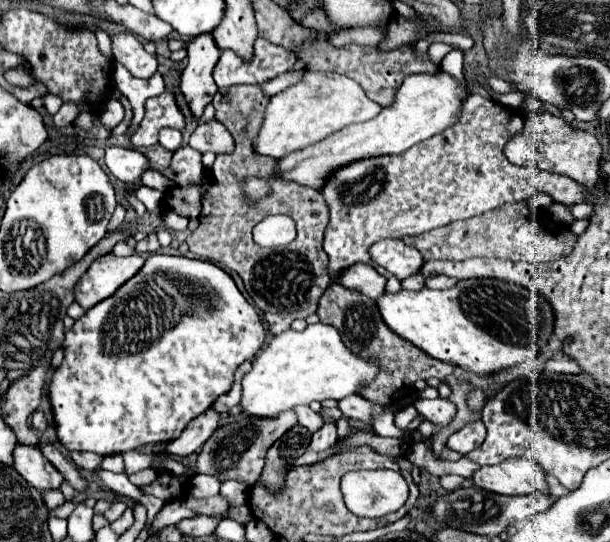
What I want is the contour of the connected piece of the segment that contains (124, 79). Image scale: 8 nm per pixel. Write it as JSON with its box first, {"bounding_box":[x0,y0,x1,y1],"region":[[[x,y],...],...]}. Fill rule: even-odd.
{"bounding_box":[112,62,165,138],"region":[[[118,62],[114,64],[112,80],[114,80],[116,88],[130,100],[130,106],[132,106],[132,122],[124,134],[126,138],[130,138],[138,130],[138,126],[144,118],[144,102],[152,96],[162,94],[162,90],[165,90],[165,82],[159,72],[148,80],[140,80],[140,78],[132,76],[130,72],[124,72],[124,66]]]}

